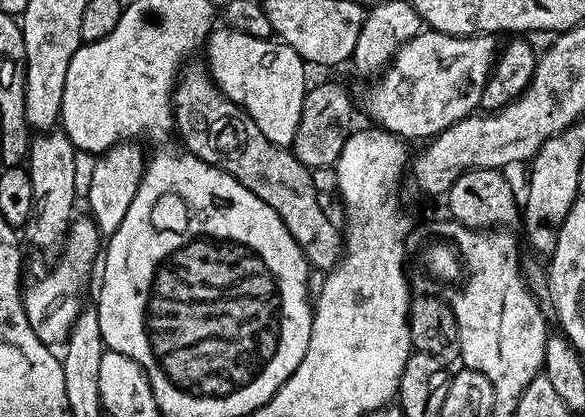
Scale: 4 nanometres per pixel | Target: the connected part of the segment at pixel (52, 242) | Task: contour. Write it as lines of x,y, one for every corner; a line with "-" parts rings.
60,127
38,132
29,142
27,168
31,175
33,216
30,217
29,224
24,226
23,237
37,249
56,250
62,244
63,234
74,220
73,204
79,201
79,194
75,191
77,152
78,146
71,143
69,136

